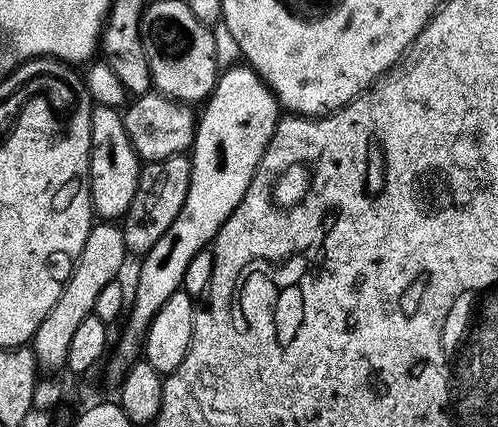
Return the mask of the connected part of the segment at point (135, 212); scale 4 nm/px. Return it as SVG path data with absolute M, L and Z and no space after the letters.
M184 154L173 158L161 158L144 163L139 169L137 190L129 210L121 218L125 246L132 257L141 258L161 239L161 234L177 222L181 206L185 206L185 196L189 194L191 181L191 157Z

